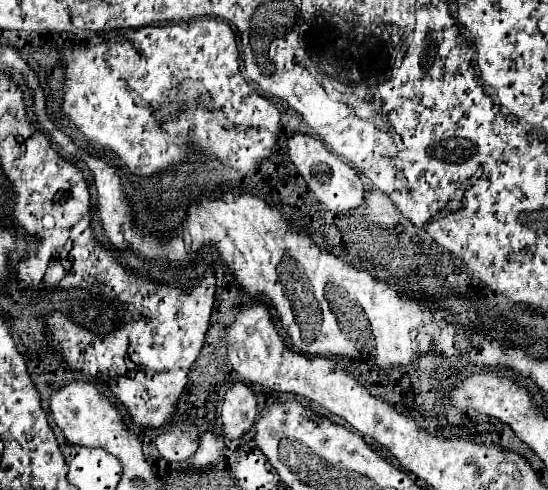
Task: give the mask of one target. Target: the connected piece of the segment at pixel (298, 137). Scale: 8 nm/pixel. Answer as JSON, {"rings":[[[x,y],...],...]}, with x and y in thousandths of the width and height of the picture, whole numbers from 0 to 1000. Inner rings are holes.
{"rings":[[[536,271],[526,284],[526,312],[529,312],[529,324],[540,337],[544,353],[562,373],[562,386],[584,406],[584,414],[599,431],[606,431],[613,439],[628,439],[628,435],[664,418],[664,384],[650,347],[630,335],[624,324],[617,324],[613,316],[606,316],[591,300],[588,288],[573,284],[569,276]]]}

